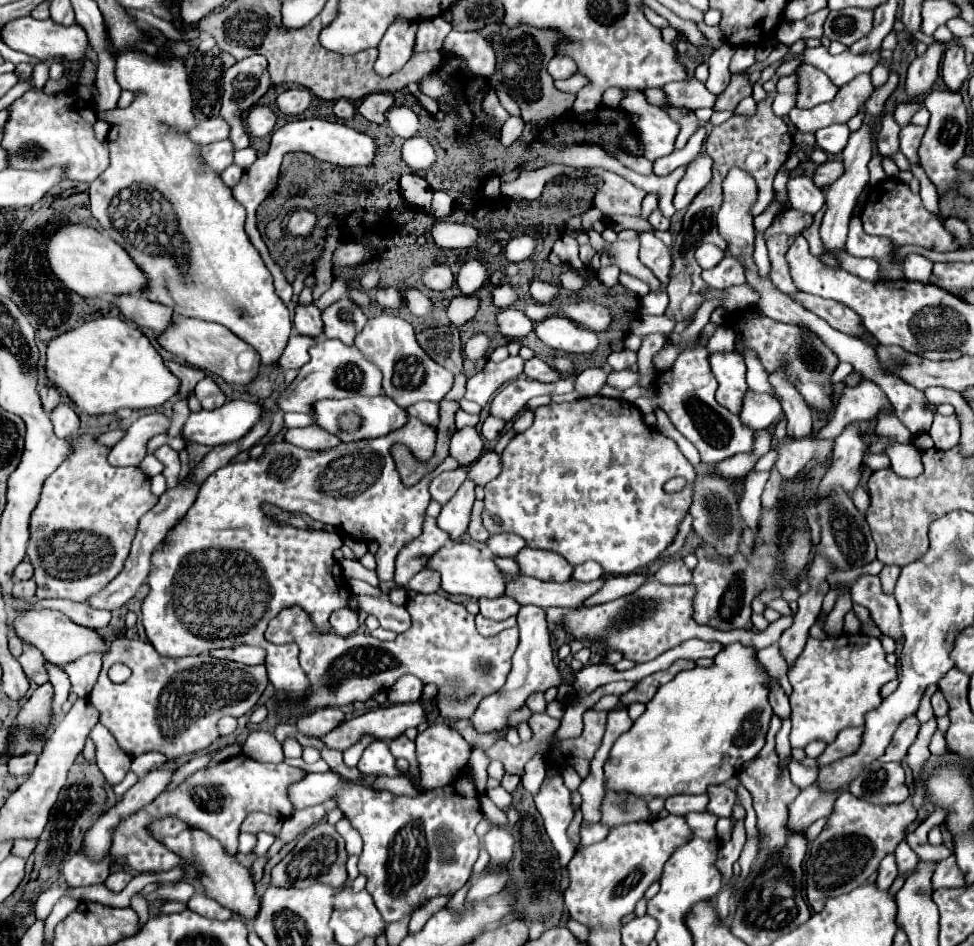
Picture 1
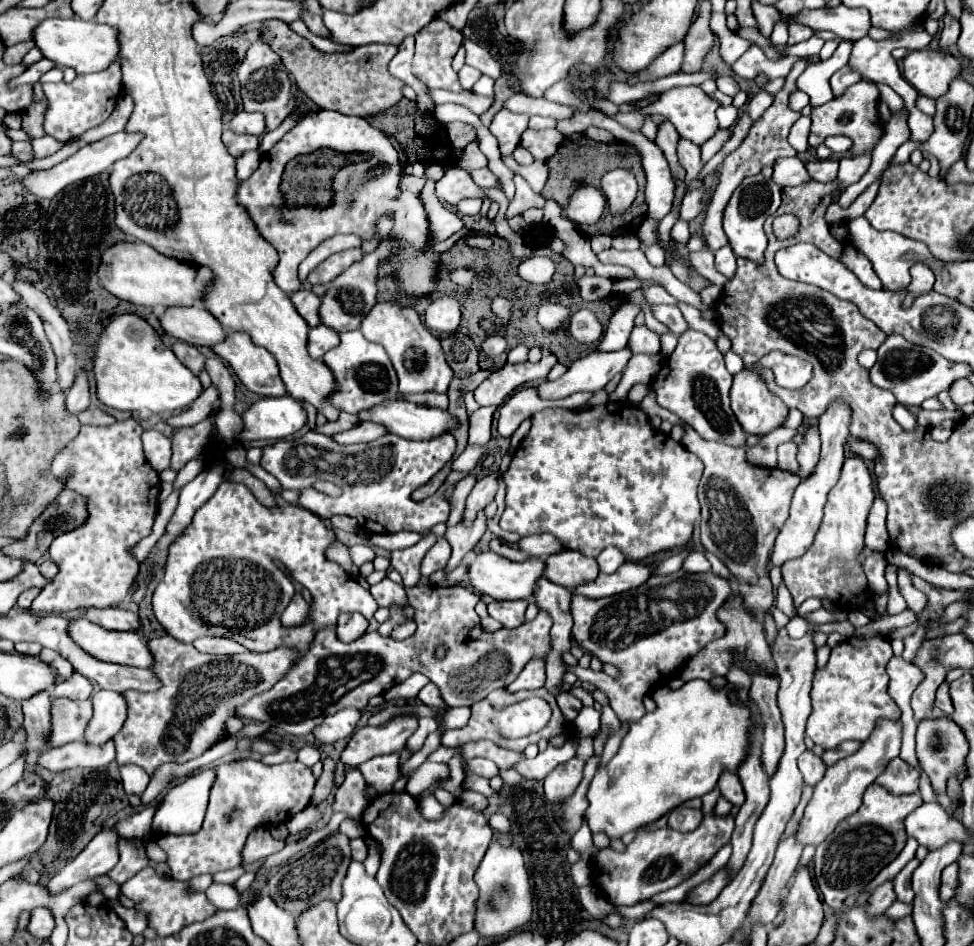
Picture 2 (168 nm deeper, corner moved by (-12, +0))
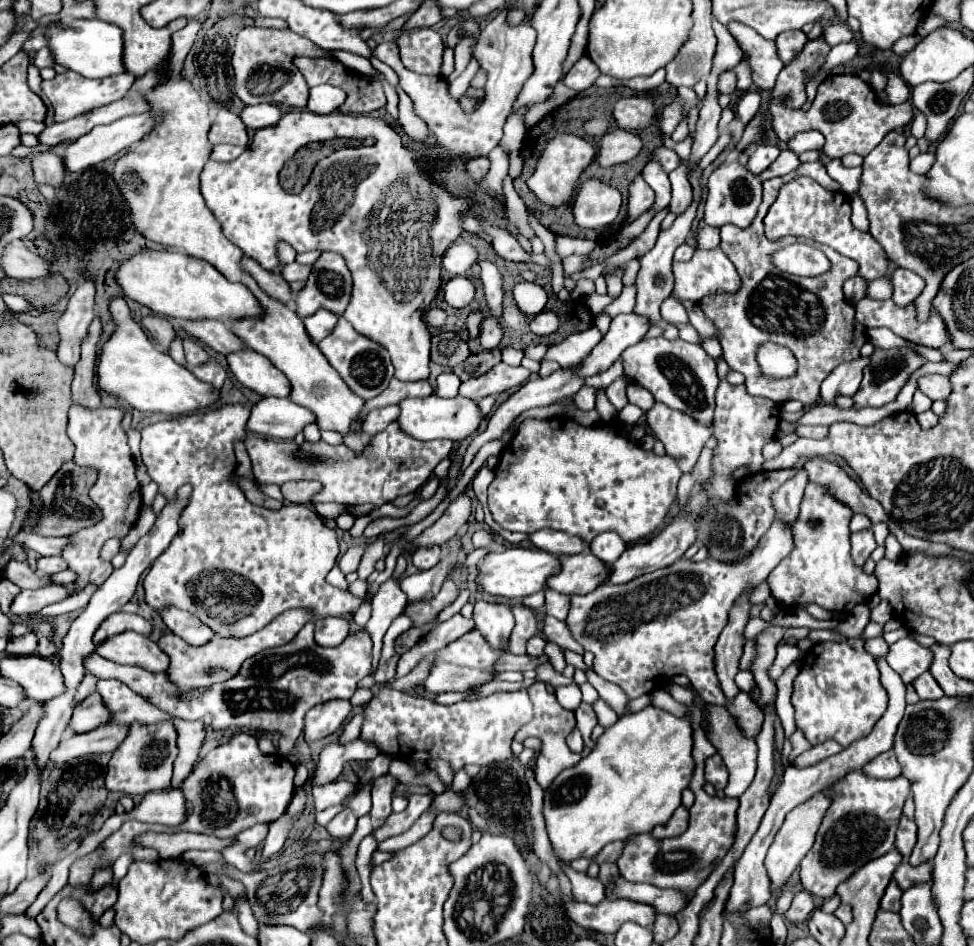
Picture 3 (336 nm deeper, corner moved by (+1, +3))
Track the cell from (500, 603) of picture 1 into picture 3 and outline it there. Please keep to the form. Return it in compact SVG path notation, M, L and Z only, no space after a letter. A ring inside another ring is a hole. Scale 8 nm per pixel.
M477 600L473 620L475 628L481 630L481 634L493 648L505 648L509 634L515 626L515 618L509 604Z

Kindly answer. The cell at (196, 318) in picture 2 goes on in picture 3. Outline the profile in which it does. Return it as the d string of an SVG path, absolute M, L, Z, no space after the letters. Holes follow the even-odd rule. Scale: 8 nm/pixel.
M197 320L197 322L183 322L183 330L185 334L201 340L203 344L207 344L209 348L213 348L215 352L221 354L229 354L239 350L243 344L241 340L231 334L229 326L225 322L215 322L215 320Z

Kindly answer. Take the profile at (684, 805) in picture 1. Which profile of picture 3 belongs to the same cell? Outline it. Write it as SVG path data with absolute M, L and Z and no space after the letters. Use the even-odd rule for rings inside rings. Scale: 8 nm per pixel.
M679 806L673 816L669 818L669 822L659 824L651 830L651 834L655 838L671 838L671 836L679 836L687 830L687 822L689 822L689 810L685 806Z

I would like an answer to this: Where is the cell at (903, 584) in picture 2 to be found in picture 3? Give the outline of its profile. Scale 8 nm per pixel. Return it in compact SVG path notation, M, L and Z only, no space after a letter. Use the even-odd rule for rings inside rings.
M887 536L885 542L885 558L891 562L897 562L901 558L901 546L897 544L897 540L893 536Z

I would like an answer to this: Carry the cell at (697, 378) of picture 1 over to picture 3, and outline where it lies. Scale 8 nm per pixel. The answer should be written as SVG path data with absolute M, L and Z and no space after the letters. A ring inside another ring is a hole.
M651 338L627 348L621 358L625 364L625 376L647 388L657 402L663 402L669 408L679 410L695 418L695 422L711 428L711 418L715 410L715 388L719 384L719 376L715 360L699 344L689 344L681 338Z

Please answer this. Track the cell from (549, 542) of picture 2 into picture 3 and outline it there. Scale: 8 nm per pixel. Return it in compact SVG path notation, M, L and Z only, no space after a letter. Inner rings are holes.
M537 530L533 534L529 534L529 542L543 550L543 552L551 552L551 554L579 554L589 550L589 546L577 538L577 536L567 536L565 532L557 532L557 530Z

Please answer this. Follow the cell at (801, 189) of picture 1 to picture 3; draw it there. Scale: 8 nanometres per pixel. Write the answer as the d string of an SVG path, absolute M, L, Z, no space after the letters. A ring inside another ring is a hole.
M761 144L761 146L757 146L753 150L747 168L753 174L761 174L763 170L767 170L767 166L771 166L771 162L775 162L775 158L779 158L779 148L777 146L769 146L769 144Z

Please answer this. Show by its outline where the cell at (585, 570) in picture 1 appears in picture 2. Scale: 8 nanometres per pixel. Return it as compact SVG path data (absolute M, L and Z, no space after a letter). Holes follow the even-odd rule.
M610 545L610 547L606 547L606 549L598 555L596 561L598 561L602 573L614 573L620 565L624 565L626 557L624 557L624 553L622 553L618 547Z

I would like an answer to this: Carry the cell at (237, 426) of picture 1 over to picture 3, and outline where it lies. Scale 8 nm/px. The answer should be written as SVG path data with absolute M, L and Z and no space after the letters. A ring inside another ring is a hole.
M261 398L251 408L247 430L267 438L289 440L309 422L315 422L315 416L289 398Z

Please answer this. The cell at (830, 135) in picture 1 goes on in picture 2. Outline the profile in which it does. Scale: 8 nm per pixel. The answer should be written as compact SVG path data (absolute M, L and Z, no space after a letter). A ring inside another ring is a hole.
M836 135L836 137L828 137L828 139L824 141L824 145L826 145L832 153L836 153L836 155L848 155L848 149L852 147L852 141L848 141L848 137Z

